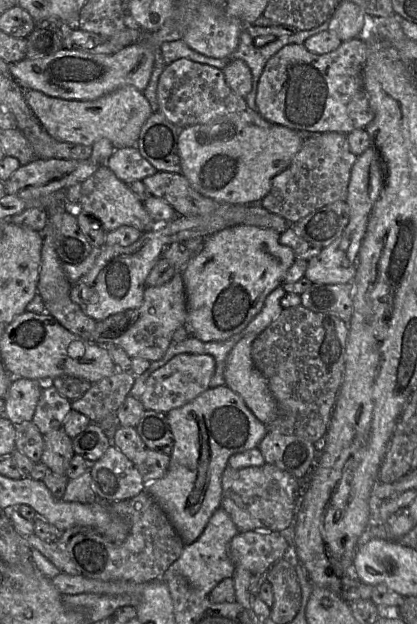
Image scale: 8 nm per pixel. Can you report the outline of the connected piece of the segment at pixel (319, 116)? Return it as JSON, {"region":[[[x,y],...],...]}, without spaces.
{"region":[[[361,38],[341,42],[336,50],[322,55],[308,51],[303,44],[284,46],[267,61],[259,78],[255,98],[258,113],[273,124],[298,132],[340,132],[347,135],[356,129],[365,129],[374,118],[362,77],[367,53],[368,43]]]}

